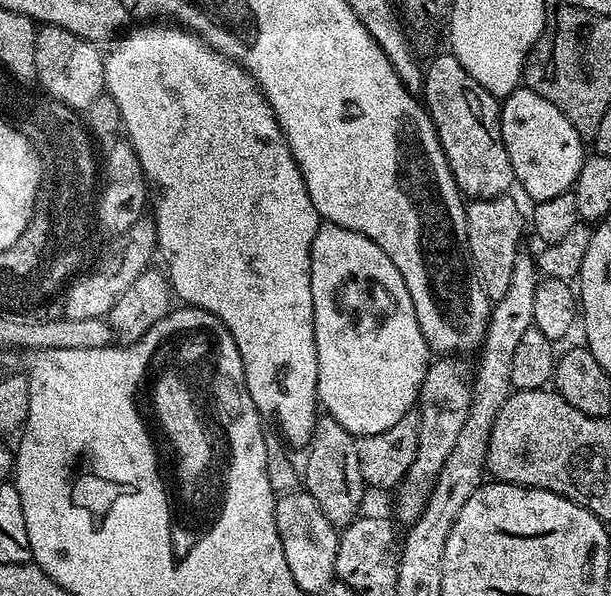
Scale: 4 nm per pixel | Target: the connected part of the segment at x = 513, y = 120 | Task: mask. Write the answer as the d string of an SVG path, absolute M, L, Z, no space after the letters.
M520 88L502 99L499 108L501 136L505 144L505 152L509 152L509 160L513 164L516 183L535 202L544 202L553 196L568 193L577 180L577 172L581 172L581 164L585 157L584 139L565 120L563 113L549 100L537 96L537 92Z

